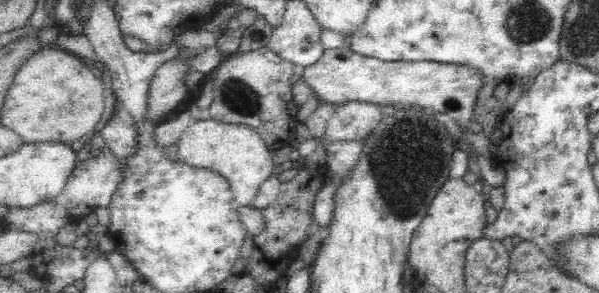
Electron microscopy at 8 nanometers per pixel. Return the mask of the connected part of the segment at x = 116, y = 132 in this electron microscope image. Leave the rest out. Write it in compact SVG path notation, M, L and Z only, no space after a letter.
M119 114L112 116L101 130L107 147L125 161L137 149L137 130L133 124L124 124Z

